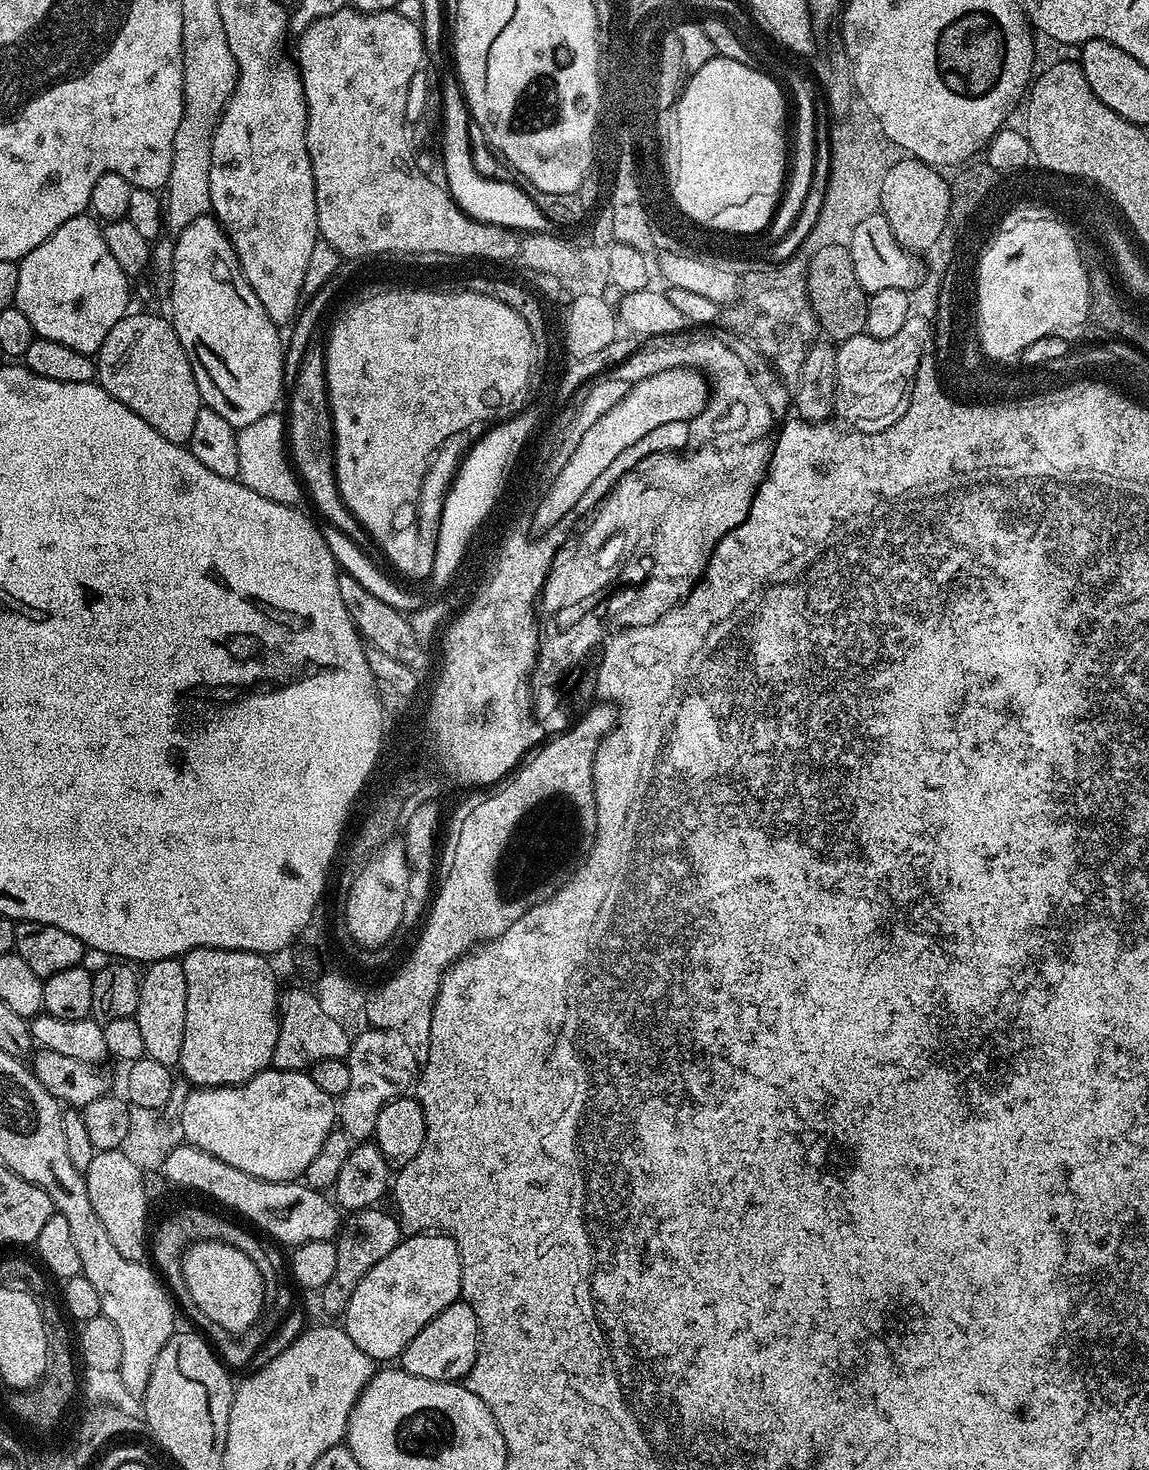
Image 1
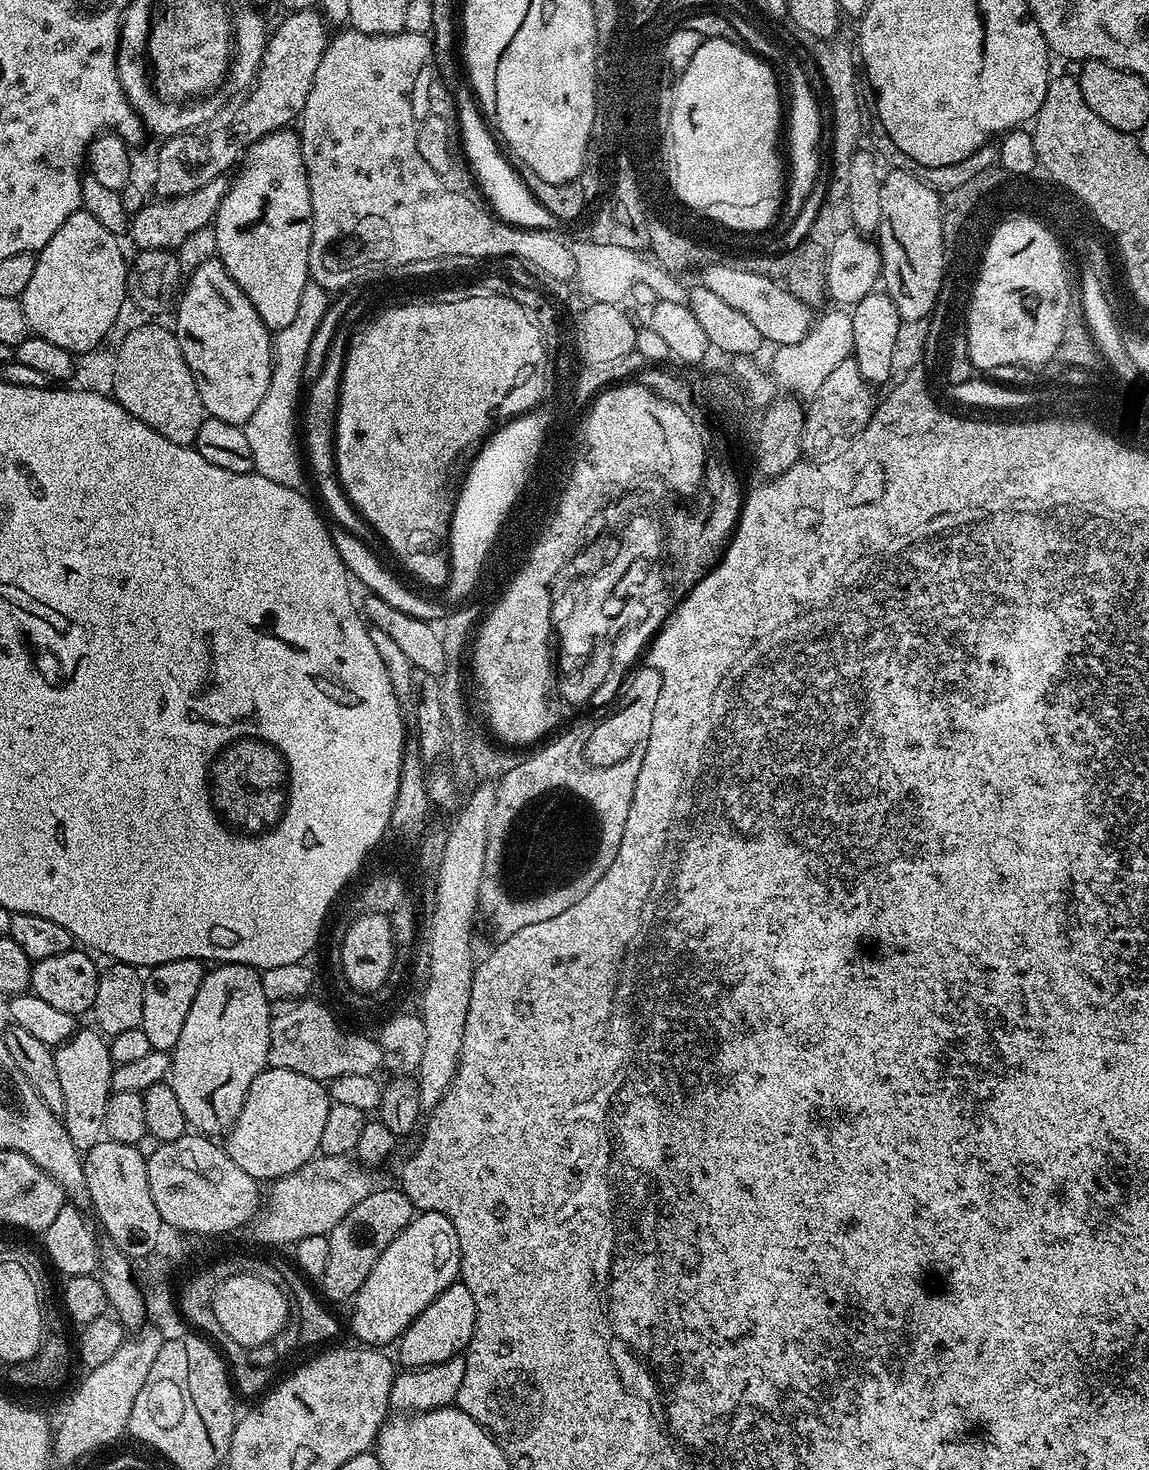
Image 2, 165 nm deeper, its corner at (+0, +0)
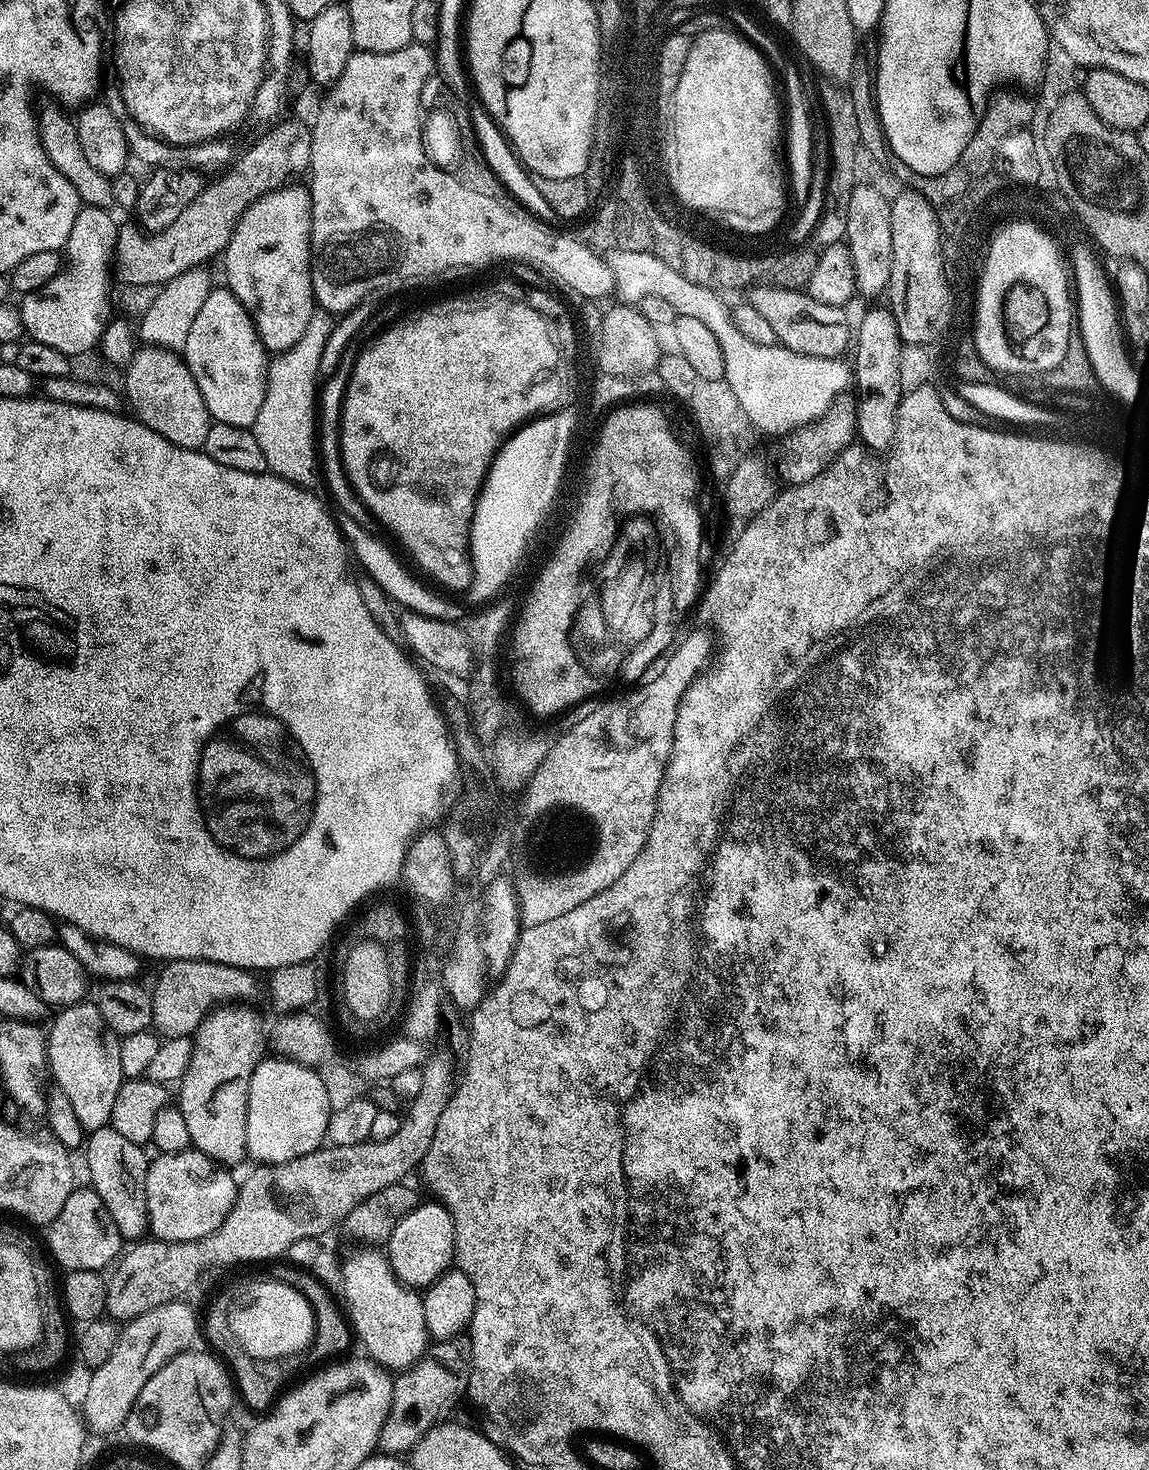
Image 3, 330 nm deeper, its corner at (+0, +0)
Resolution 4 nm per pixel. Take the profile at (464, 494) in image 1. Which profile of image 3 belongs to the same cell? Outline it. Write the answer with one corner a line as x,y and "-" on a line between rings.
571,407
549,411
517,428
500,445
484,487
480,489
472,519
472,585
466,590
470,599
491,601
497,595
495,592
511,578
516,563
523,558
524,547
533,539
533,524
540,519
545,504
551,499
564,456
573,447
576,416
572,412

